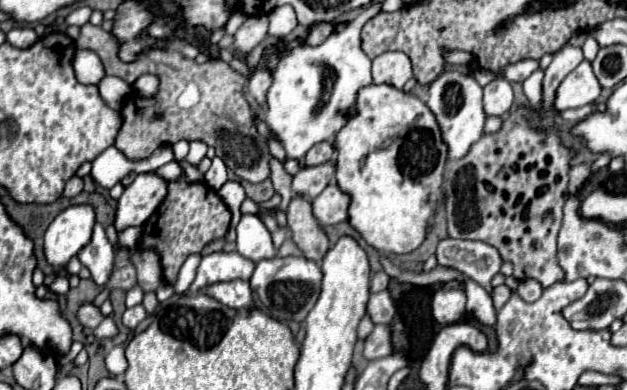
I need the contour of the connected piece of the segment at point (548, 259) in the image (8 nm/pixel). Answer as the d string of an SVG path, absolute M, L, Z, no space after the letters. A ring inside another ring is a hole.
M566 45L560 49L552 63L544 73L542 83L542 111L518 107L514 113L502 119L502 129L490 135L482 135L470 151L456 161L448 163L446 177L446 219L448 219L448 237L452 239L474 239L484 241L498 249L502 261L510 261L514 265L512 277L516 281L536 279L544 289L564 279L564 271L556 261L556 237L562 223L562 207L568 197L568 173L570 161L576 155L572 147L562 143L558 127L554 125L554 117L558 109L554 107L556 89L564 81L564 77L578 67L582 61L582 49Z

